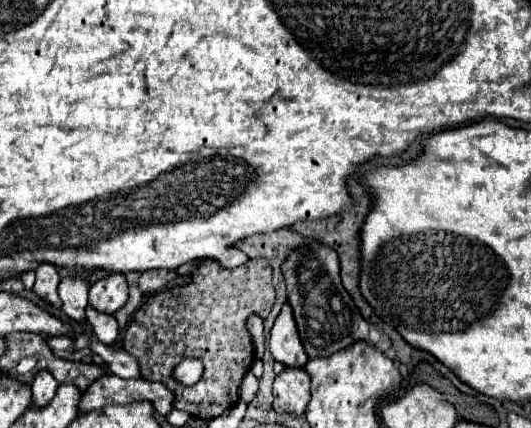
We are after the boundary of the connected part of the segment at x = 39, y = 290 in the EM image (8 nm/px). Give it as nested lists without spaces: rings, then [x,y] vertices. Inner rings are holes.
[[[42,263],[38,269],[36,269],[36,283],[34,283],[34,293],[48,301],[50,305],[54,307],[60,307],[60,297],[58,297],[58,283],[60,283],[60,277],[58,277],[58,271],[54,265],[50,263]]]

